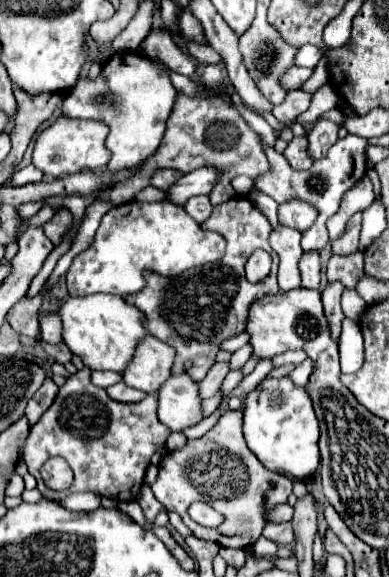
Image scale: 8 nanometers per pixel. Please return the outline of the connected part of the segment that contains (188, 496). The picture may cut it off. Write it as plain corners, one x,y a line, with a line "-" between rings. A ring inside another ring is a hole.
242,408
240,410
226,410
216,426
208,430
198,440
188,440
184,448
168,452
160,466
158,466
158,478
152,484
152,492
156,498
166,506
168,512
178,512
184,520
184,524
192,530
196,538
216,542
220,546
230,548
248,548
252,546
266,526
266,512
270,512
274,506
284,504
288,496
292,494
292,480
284,478
282,474
276,474
264,466
260,466
260,460
248,450
244,436
242,436
-
192,502
204,502
210,504
214,510
226,516
226,522
220,528
204,528
198,522
194,522
186,510
-
242,510
248,510
248,518
260,518
260,520
248,520
238,522
238,514

